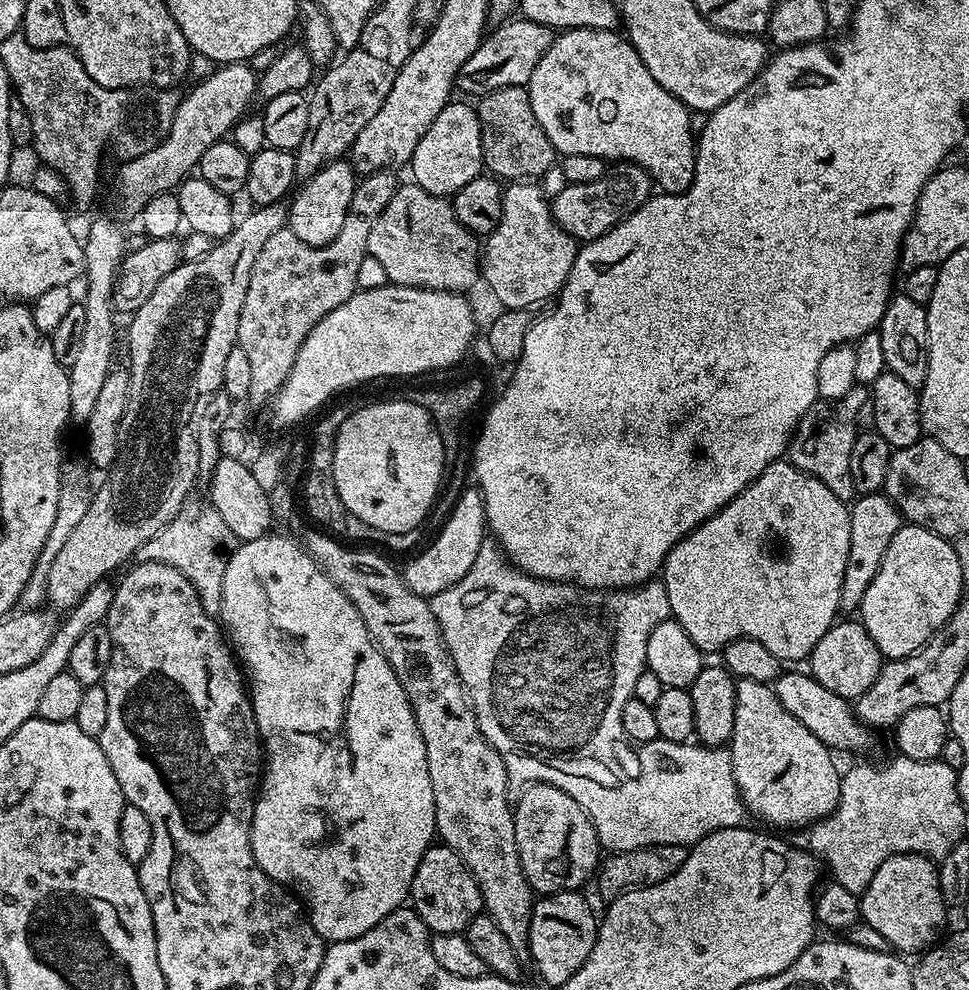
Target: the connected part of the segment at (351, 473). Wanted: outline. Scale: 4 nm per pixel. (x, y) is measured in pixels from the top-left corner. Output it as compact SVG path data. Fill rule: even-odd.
M380 400L340 420L334 446L334 486L338 486L338 498L342 498L345 513L351 519L366 522L366 526L383 532L416 532L436 500L444 476L444 459L440 431L419 402Z

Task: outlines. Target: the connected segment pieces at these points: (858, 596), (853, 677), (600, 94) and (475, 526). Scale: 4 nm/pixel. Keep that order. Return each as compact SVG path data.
M883 494L870 496L857 495L850 504L850 554L846 554L846 574L842 574L841 609L859 609L866 590L870 590L870 582L874 582L874 574L878 574L878 566L886 554L886 546L898 534L902 527L902 517L892 501Z
M859 619L843 620L826 630L818 646L814 646L810 657L810 674L819 684L826 686L826 690L831 690L844 700L854 702L862 694L866 694L870 686L874 686L874 678L878 678L880 673L882 657L878 646L874 646L874 638L870 638Z
M570 28L553 39L550 50L542 54L542 62L534 66L526 85L530 106L538 117L538 126L546 130L546 138L556 147L561 157L570 154L594 154L605 162L637 164L652 175L664 194L679 194L692 185L696 169L696 140L690 110L670 90L658 86L650 70L638 58L632 45L619 31Z
M469 486L456 500L448 521L440 528L440 533L429 542L428 548L421 547L416 557L402 568L406 586L414 590L414 594L425 598L437 596L442 590L454 586L462 578L466 578L470 566L474 566L474 558L478 558L478 550L486 539L486 510L484 499L479 488Z

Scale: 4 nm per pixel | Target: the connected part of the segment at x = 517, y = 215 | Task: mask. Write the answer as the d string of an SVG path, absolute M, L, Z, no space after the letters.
M512 182L504 188L502 218L482 244L483 283L488 283L489 290L505 309L532 310L535 309L535 304L540 304L543 300L551 301L563 288L578 251L578 241L566 234L558 222L554 222L549 197L544 197L544 192L538 185L536 182Z

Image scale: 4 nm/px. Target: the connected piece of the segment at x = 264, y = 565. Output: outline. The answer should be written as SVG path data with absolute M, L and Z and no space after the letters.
M269 531L262 538L243 541L229 555L228 565L224 571L224 581L218 593L218 608L220 604L218 620L222 625L223 631L226 633L227 639L230 641L231 647L234 649L234 655L237 661L242 665L243 671L250 681L250 699L252 701L252 709L254 710L254 718L256 719L256 728L260 732L262 741L262 779L258 785L258 795L256 797L256 805L254 806L254 814L252 815L252 853L260 869L270 879L284 885L285 888L291 890L299 897L306 909L308 920L314 926L314 930L318 935L325 942L337 944L338 942L346 942L350 938L358 938L362 934L366 934L366 930L374 930L374 926L378 926L378 922L382 922L382 918L386 918L386 914L405 907L412 890L412 883L414 882L414 870L418 870L418 862L422 862L422 854L426 854L426 850L432 847L434 841L437 839L434 786L430 786L430 766L426 766L426 742L418 730L418 722L414 718L414 710L406 698L406 690L402 690L402 682L398 682L398 678L394 674L390 662L384 657L383 652L376 647L376 643L373 642L371 634L368 633L364 625L364 619L358 614L358 610L350 602L350 598L346 598L344 591L325 572L320 571L320 567L312 561L312 556L309 554L308 549L304 547L303 543L299 539L295 540L292 536L283 536L282 533L276 531Z

